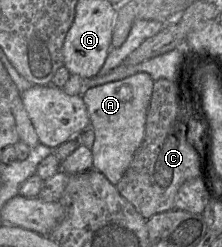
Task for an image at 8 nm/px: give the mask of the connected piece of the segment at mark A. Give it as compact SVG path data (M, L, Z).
M140 72L122 80L91 87L82 95L91 127L95 131L91 148L93 169L102 173L113 185L118 184L144 139L154 82L148 73Z

